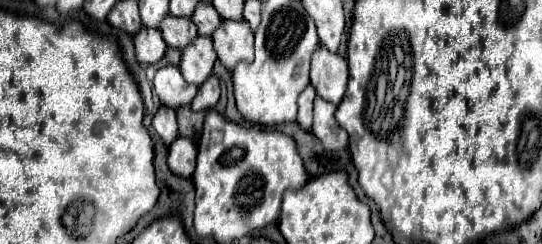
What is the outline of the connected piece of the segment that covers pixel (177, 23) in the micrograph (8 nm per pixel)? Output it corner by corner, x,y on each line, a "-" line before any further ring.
167,16
161,22
161,34
171,48
185,48
187,42
191,42
197,36
197,28
191,18
177,18
177,16

